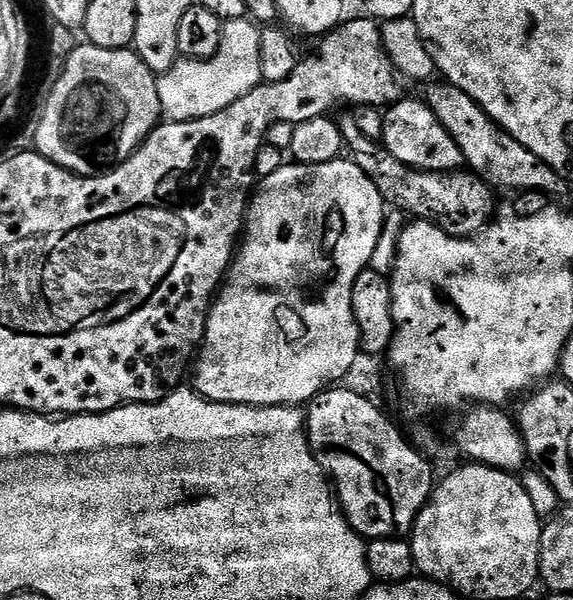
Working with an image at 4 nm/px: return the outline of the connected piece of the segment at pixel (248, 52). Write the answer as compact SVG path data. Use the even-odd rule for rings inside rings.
M251 22L224 23L221 46L213 59L180 59L169 72L162 73L158 81L159 106L166 119L205 118L225 110L227 104L237 102L245 91L241 82L259 76L259 33L260 29Z

